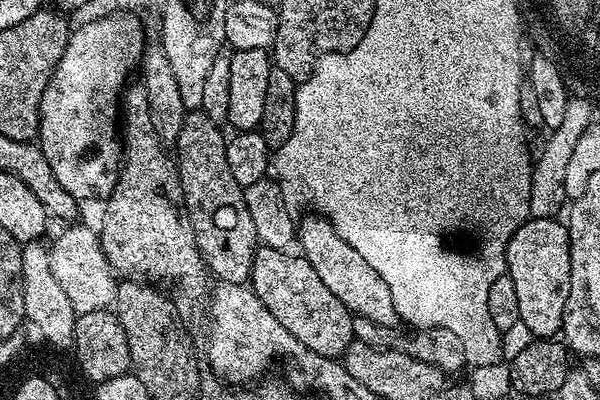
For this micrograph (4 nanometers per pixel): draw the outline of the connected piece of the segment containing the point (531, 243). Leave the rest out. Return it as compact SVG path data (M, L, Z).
M560 218L525 220L511 237L505 250L505 266L515 285L519 300L519 317L536 338L548 339L556 336L561 329L563 313L567 305L567 293L571 289L571 253L569 252L569 229Z

